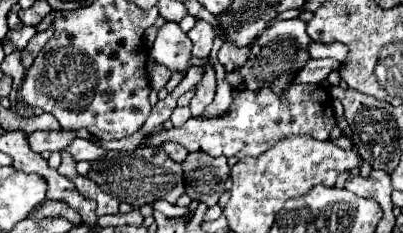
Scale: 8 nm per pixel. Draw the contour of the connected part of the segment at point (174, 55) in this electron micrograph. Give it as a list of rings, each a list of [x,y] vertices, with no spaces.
[[[166,22],[150,48],[150,56],[170,70],[186,70],[192,58],[192,42],[176,22]]]

